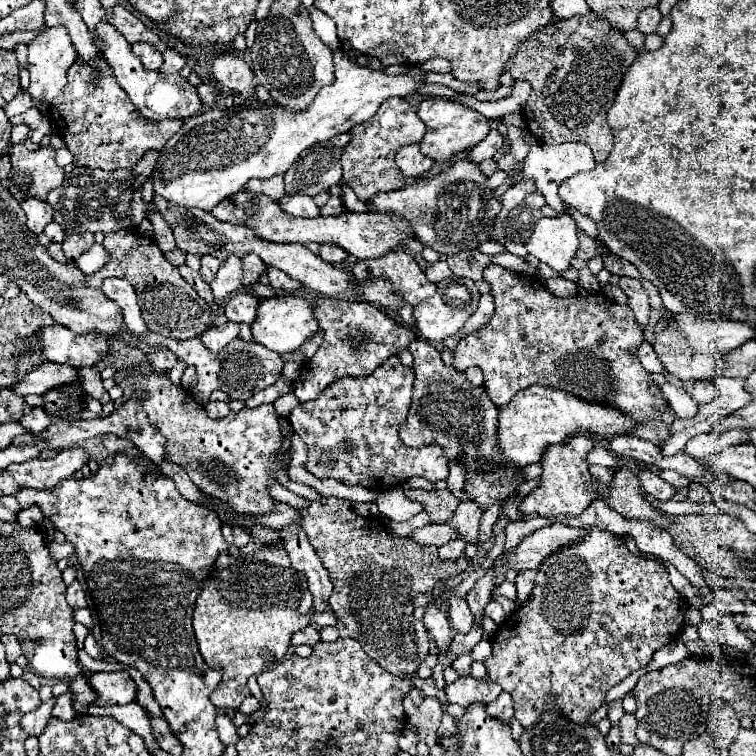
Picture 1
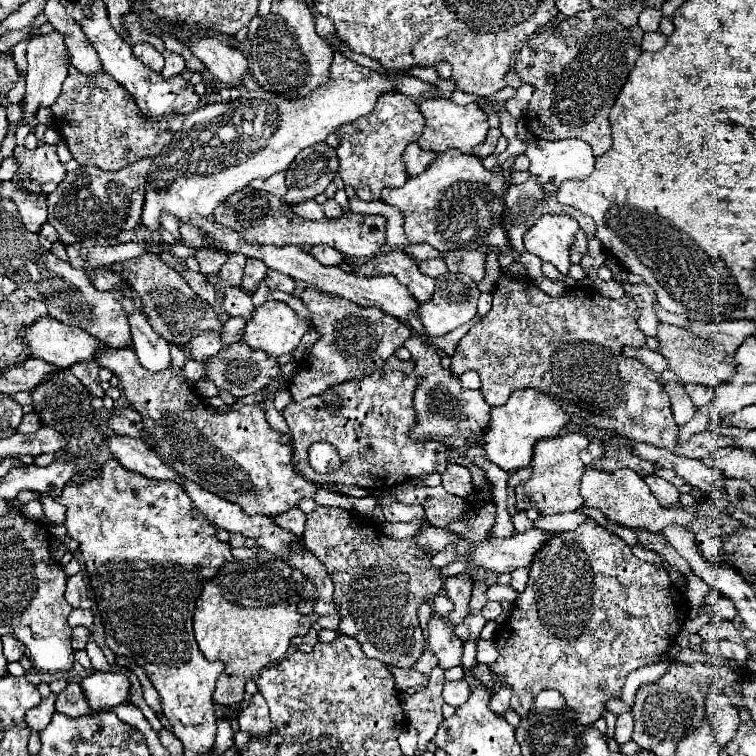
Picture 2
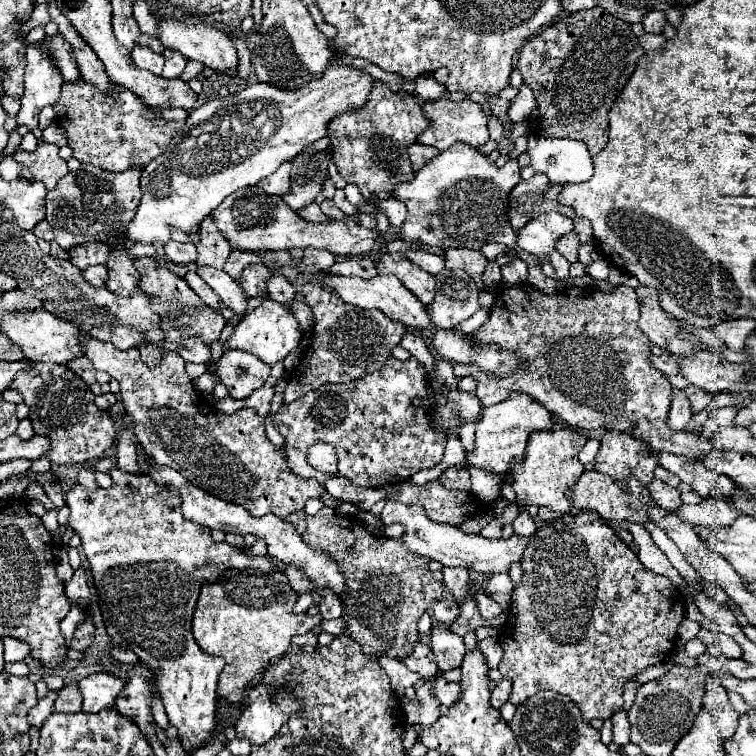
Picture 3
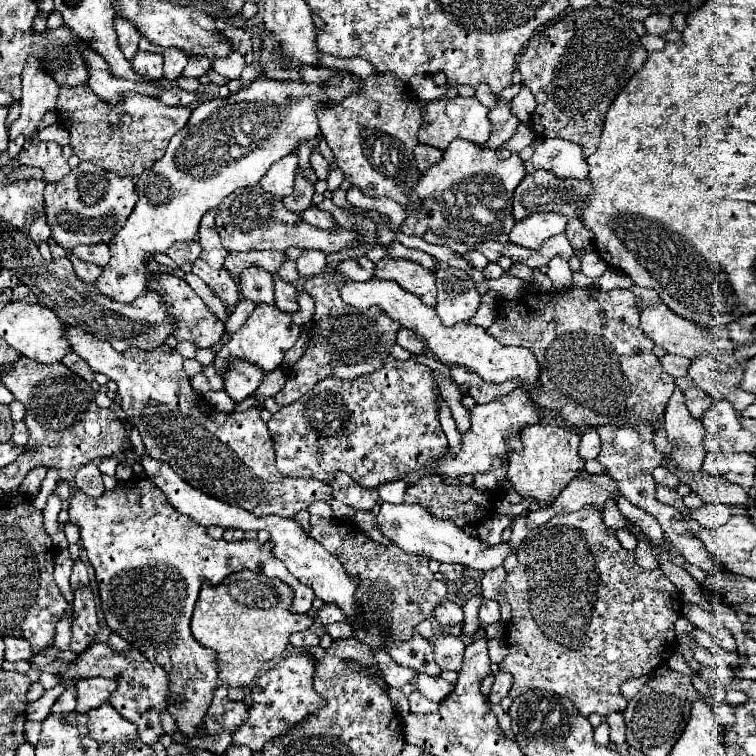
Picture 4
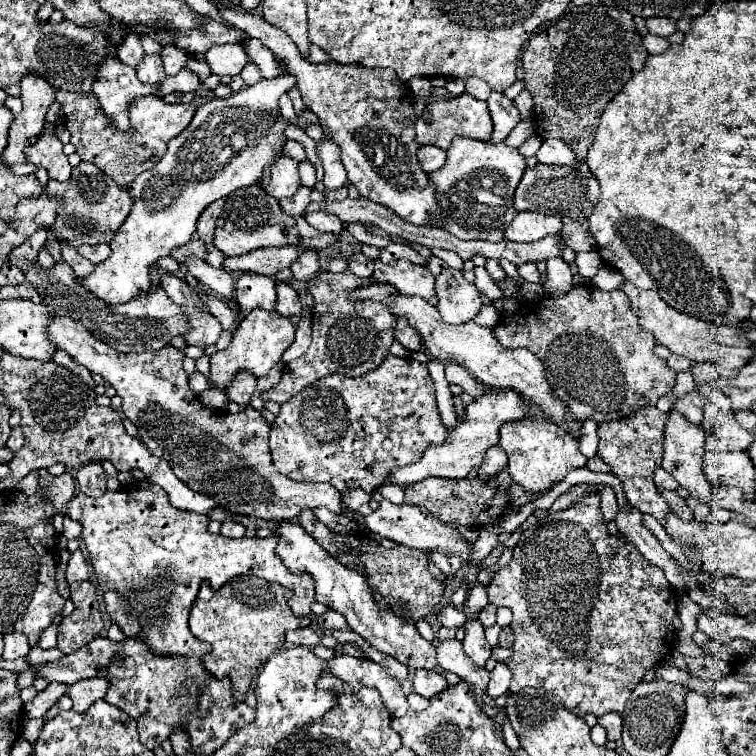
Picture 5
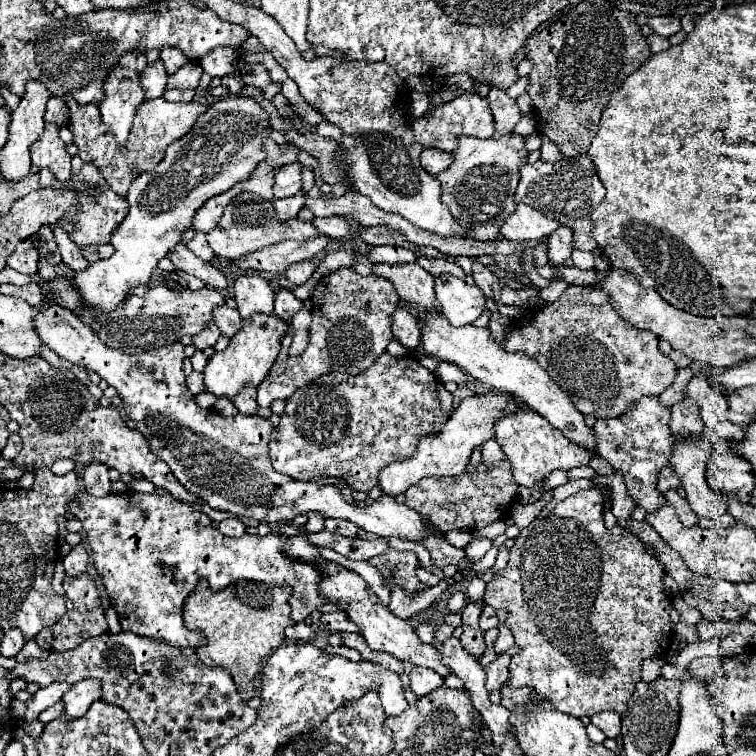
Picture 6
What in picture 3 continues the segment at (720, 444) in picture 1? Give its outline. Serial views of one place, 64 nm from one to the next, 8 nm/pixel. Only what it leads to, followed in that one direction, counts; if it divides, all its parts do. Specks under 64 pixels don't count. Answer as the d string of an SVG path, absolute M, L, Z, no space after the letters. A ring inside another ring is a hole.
M504 284L500 288L500 294L496 296L490 312L488 322L480 326L472 336L476 340L484 340L486 344L496 344L498 348L516 352L520 360L528 362L530 366L512 376L484 376L480 368L472 368L472 364L456 364L454 374L456 378L462 376L474 376L478 380L476 396L484 406L500 404L508 398L510 392L526 392L532 398L536 398L540 404L544 404L550 412L554 412L558 418L568 422L574 428L606 428L606 430L618 430L628 432L638 440L648 442L654 450L666 450L670 454L680 454L686 458L692 456L706 456L712 448L712 442L704 434L686 434L686 432L672 432L668 428L668 404L672 396L672 386L666 380L662 372L658 372L650 362L650 340L640 332L638 328L640 318L640 304L634 288L618 286L612 294L600 292L592 286L578 288L568 286L560 294L548 296L530 284Z

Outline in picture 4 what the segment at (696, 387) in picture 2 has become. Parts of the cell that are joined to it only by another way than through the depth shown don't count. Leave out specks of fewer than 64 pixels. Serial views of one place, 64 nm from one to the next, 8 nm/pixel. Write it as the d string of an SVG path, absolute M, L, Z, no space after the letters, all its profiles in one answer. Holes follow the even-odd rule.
M698 388L686 390L684 396L686 396L688 410L690 410L690 414L692 414L694 418L700 418L700 416L706 412L706 408L714 402L708 392L702 392L702 390L698 390Z

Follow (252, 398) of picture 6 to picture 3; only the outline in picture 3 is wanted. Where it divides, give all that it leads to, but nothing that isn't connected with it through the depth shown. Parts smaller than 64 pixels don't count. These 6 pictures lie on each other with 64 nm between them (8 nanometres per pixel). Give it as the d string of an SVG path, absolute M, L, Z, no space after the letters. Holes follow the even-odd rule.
M226 350L218 362L214 362L214 374L228 388L232 398L244 400L256 388L260 388L270 376L272 368L262 364L258 356L244 350Z

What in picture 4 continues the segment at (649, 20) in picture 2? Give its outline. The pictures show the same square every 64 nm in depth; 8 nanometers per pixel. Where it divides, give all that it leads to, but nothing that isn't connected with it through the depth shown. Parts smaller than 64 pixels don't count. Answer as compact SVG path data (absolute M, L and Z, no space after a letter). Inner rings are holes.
M660 14L648 16L648 18L644 20L644 26L646 26L646 30L648 30L650 34L658 34L658 36L662 36L662 34L668 32L668 30L672 30L670 18L668 18L668 16L660 16Z

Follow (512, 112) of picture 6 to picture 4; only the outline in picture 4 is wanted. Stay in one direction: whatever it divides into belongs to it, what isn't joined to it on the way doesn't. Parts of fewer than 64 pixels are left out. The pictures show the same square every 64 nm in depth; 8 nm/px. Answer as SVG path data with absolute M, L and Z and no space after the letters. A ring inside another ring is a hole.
M500 100L492 110L490 110L490 124L492 124L492 132L490 132L490 140L484 144L484 148L488 150L496 150L500 148L506 140L510 140L518 128L518 118L510 112L510 104L506 100Z

